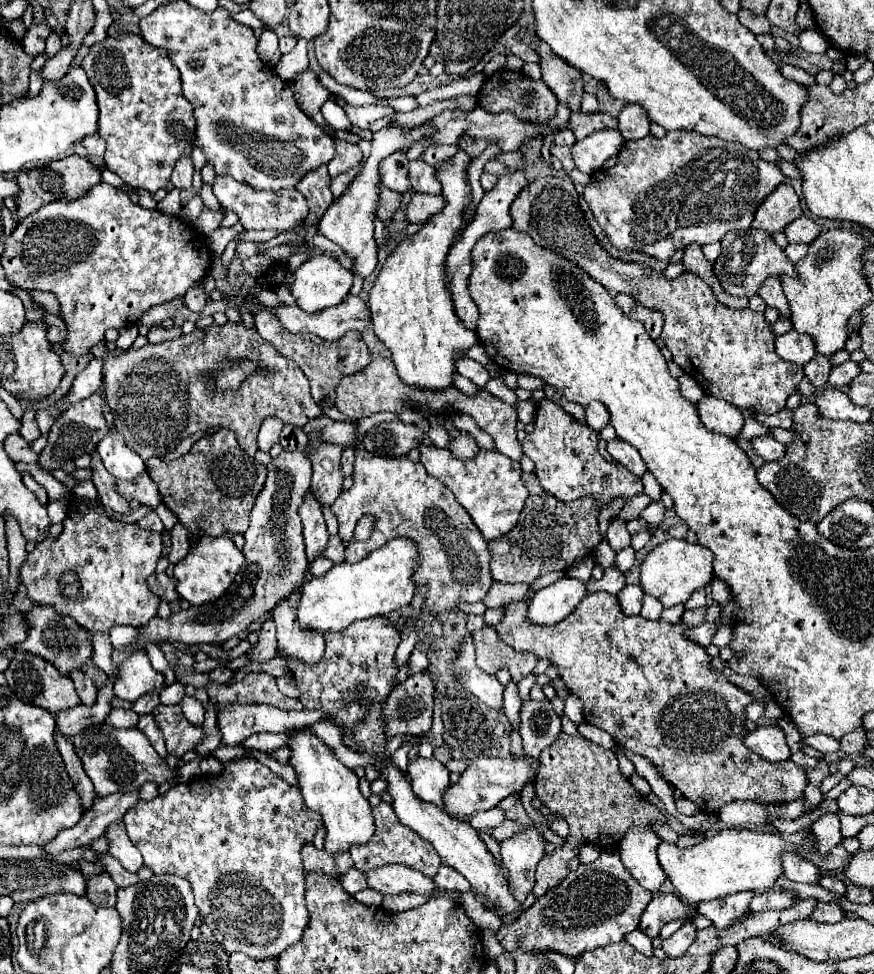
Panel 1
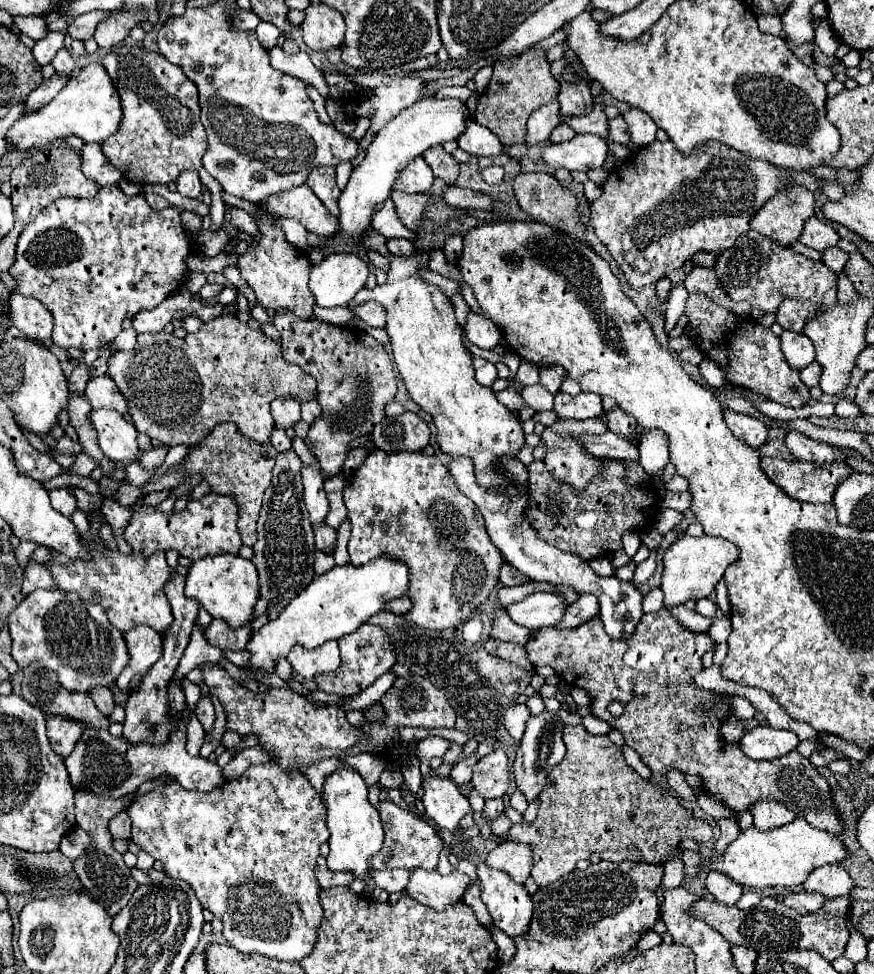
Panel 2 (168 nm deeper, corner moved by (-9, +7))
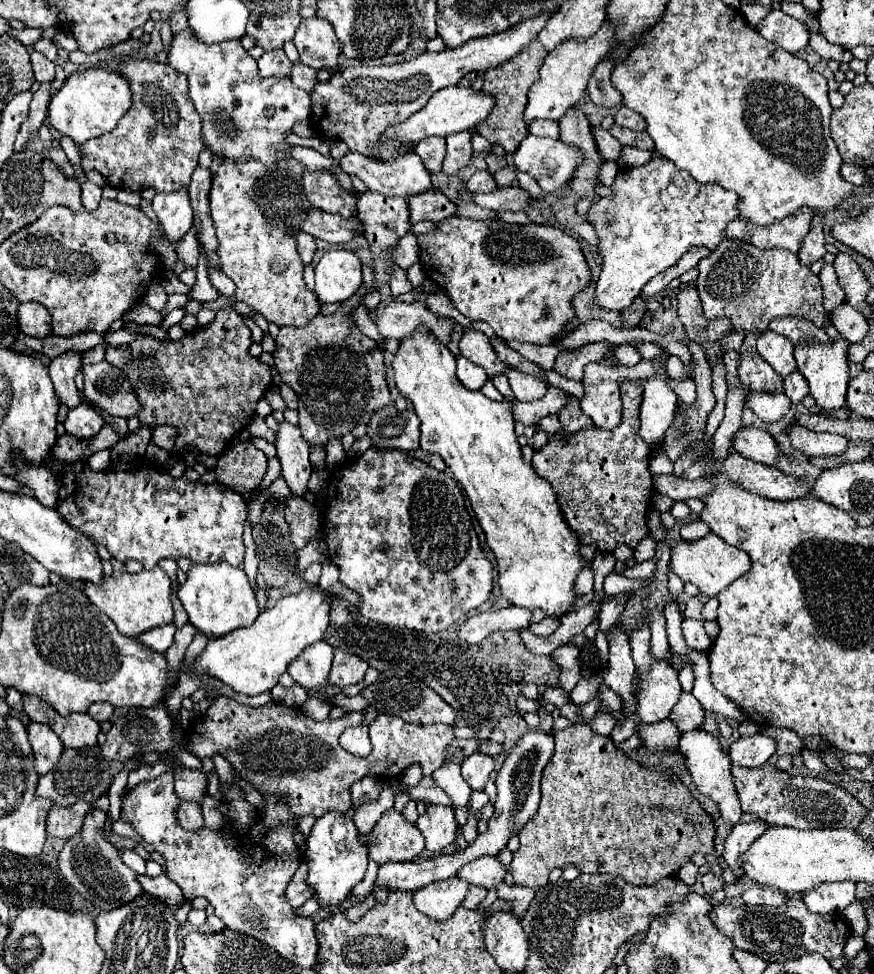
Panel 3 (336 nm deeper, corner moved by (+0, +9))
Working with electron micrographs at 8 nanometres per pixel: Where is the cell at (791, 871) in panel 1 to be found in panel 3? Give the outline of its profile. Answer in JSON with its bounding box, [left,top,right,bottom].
[800,881,856,913]

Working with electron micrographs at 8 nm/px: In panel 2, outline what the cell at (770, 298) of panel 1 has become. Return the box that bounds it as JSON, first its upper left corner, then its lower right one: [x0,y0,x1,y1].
[775,299,819,333]

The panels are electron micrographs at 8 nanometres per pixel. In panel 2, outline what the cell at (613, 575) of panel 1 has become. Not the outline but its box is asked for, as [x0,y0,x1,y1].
[557,595,599,627]

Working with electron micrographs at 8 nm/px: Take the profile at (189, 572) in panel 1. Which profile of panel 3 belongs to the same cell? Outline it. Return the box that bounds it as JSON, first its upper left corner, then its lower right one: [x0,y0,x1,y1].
[178,561,260,637]

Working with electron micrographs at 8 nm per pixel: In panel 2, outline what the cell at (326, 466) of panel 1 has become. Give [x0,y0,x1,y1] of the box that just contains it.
[273,311,397,477]

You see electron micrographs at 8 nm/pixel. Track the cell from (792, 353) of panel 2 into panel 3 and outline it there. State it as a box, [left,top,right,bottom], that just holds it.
[756,331,796,377]

